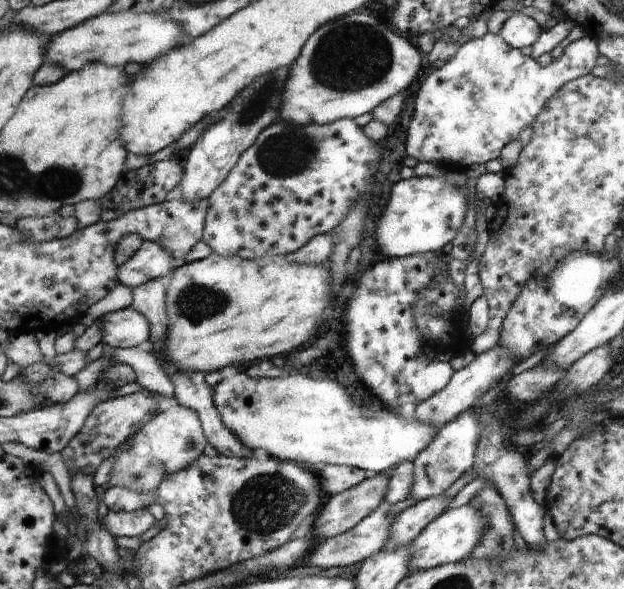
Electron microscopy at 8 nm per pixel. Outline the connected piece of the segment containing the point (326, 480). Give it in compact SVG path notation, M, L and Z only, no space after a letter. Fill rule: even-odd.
M315 465L318 475L322 477L323 488L329 497L339 494L348 488L357 486L365 476L364 470L349 468L345 465Z

